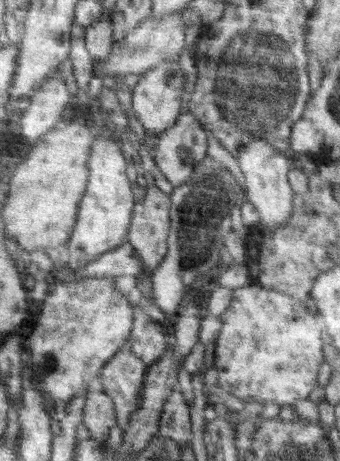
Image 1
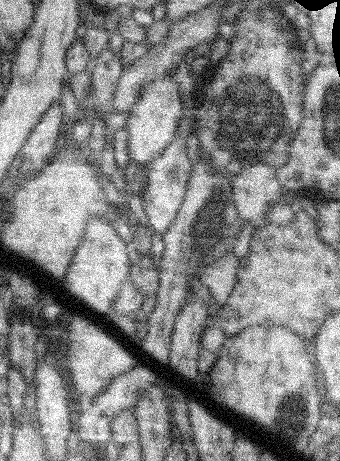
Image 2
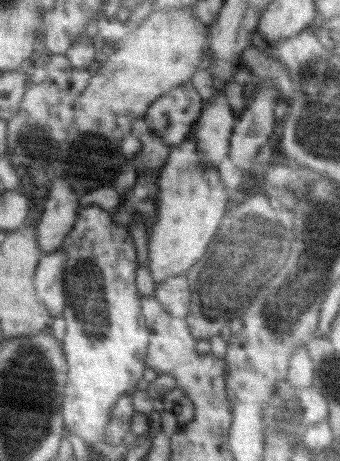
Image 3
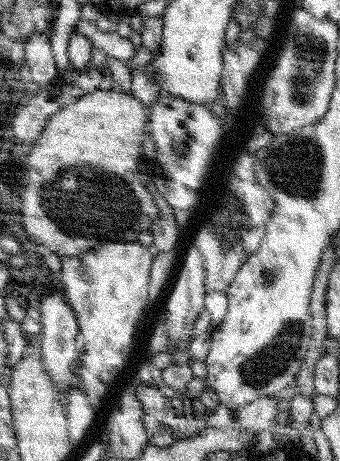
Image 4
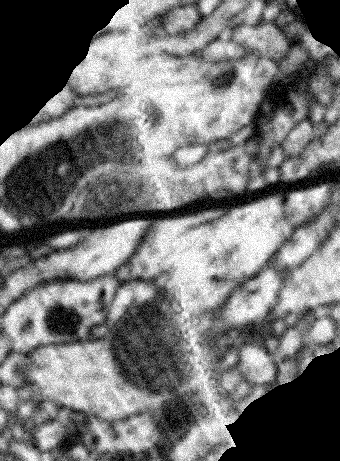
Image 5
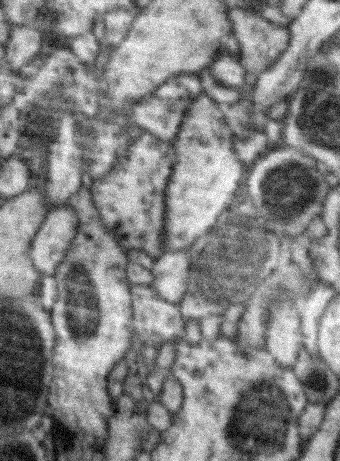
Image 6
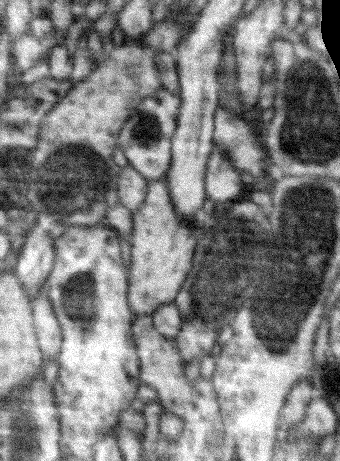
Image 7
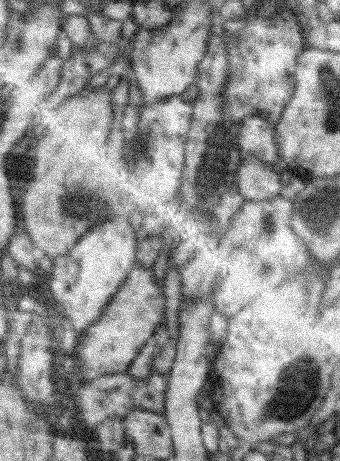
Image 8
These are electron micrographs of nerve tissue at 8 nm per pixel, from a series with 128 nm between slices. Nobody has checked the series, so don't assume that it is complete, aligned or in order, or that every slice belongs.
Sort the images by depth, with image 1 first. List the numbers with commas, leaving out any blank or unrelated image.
1, 2, 8, 4, 5, 7, 3, 6

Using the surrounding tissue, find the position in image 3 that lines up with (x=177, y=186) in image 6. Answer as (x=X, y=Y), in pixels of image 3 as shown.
(x=180, y=197)

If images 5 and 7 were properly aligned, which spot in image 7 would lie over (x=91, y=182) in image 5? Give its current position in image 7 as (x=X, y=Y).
(x=276, y=249)

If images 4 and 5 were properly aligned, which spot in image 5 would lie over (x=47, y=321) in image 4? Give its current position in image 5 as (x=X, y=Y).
(x=274, y=296)

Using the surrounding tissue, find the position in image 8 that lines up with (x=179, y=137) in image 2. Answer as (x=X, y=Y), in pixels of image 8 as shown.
(x=178, y=106)

